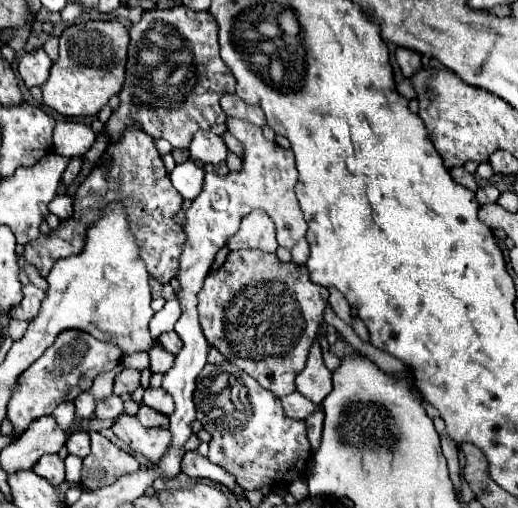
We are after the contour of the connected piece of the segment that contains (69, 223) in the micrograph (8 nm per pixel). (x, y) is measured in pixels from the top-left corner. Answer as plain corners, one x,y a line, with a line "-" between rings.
133,123
123,131
119,141
109,143
101,163
103,165
95,167
91,175
81,183
75,197
77,209
73,217
61,221
61,225
51,231
51,235
39,235
39,239
27,243
25,261
33,263
43,275
47,275
59,257
69,257
83,249
85,229
87,225
95,223
95,217
99,217
101,209
111,201
121,201
125,203
127,215
131,219
131,229
141,247
141,257
147,263
151,277
163,285
169,283
179,273
179,257
187,241
183,227
173,219
181,209
183,199
171,185
169,173
153,143
153,137
147,135
139,123

